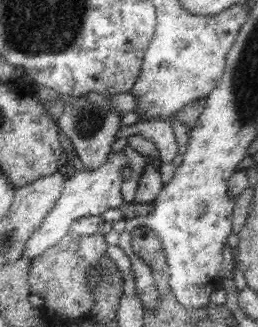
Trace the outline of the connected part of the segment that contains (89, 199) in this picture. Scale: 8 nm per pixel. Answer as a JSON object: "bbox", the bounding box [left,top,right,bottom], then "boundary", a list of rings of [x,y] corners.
{"bbox":[20,151,127,258],"boundary":[[[117,151],[108,156],[108,160],[97,170],[71,171],[64,181],[64,187],[55,206],[43,219],[42,225],[27,239],[25,248],[20,258],[35,258],[43,254],[45,250],[55,246],[61,238],[71,232],[71,224],[74,220],[86,216],[97,216],[109,209],[119,209],[122,204],[127,204],[121,195],[122,168],[127,166],[127,158],[122,151]]]}

